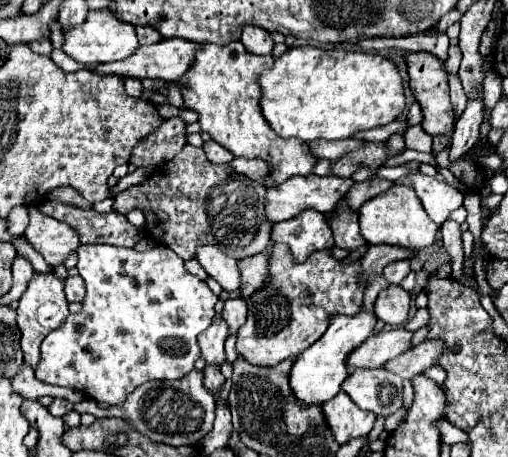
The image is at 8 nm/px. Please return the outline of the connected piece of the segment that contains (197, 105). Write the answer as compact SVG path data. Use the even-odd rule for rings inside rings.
M240 41L230 45L204 45L196 53L196 63L190 67L190 71L184 75L184 79L178 81L182 89L184 105L200 113L200 127L204 133L208 133L216 143L224 145L234 157L246 157L246 159L262 159L266 161L270 173L264 179L266 187L278 187L292 175L312 175L318 157L312 155L310 147L306 143L300 143L298 139L282 139L278 137L268 121L262 115L260 109L260 71L270 69L274 65L272 55L256 57L248 55L244 51L244 45Z

